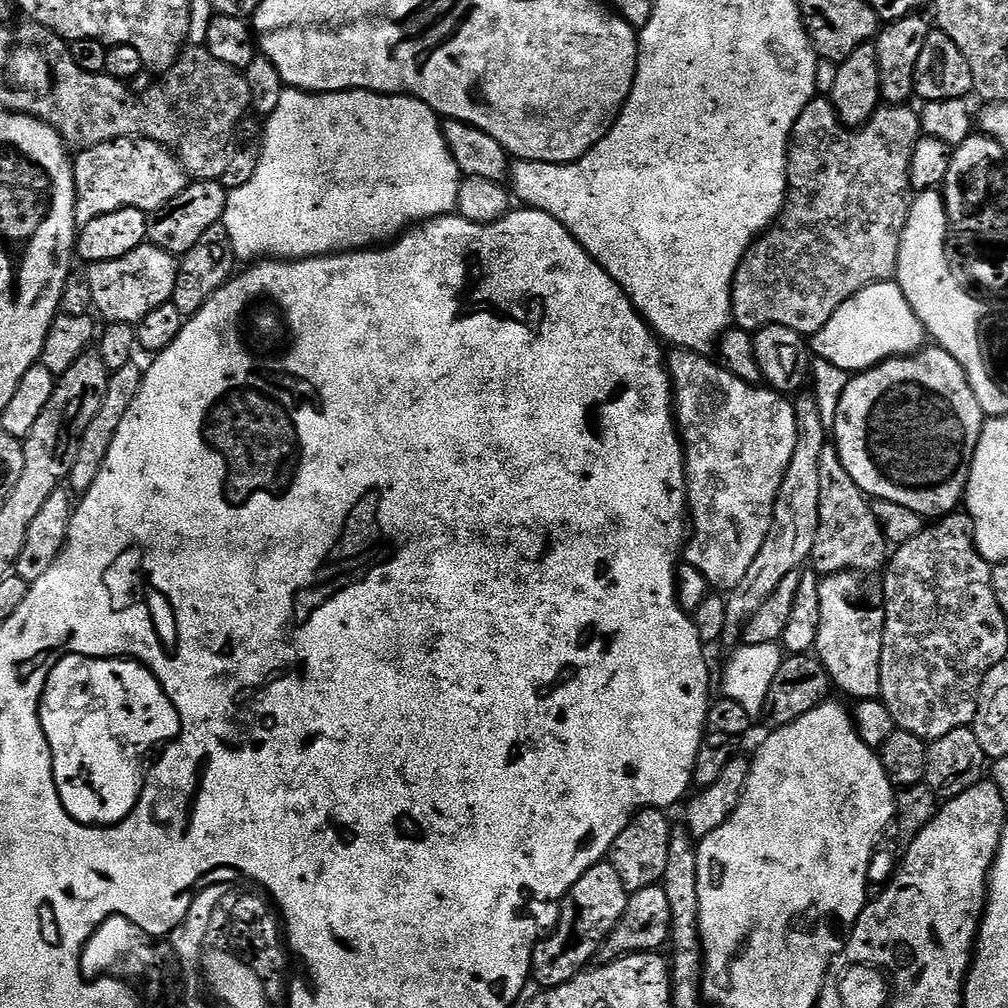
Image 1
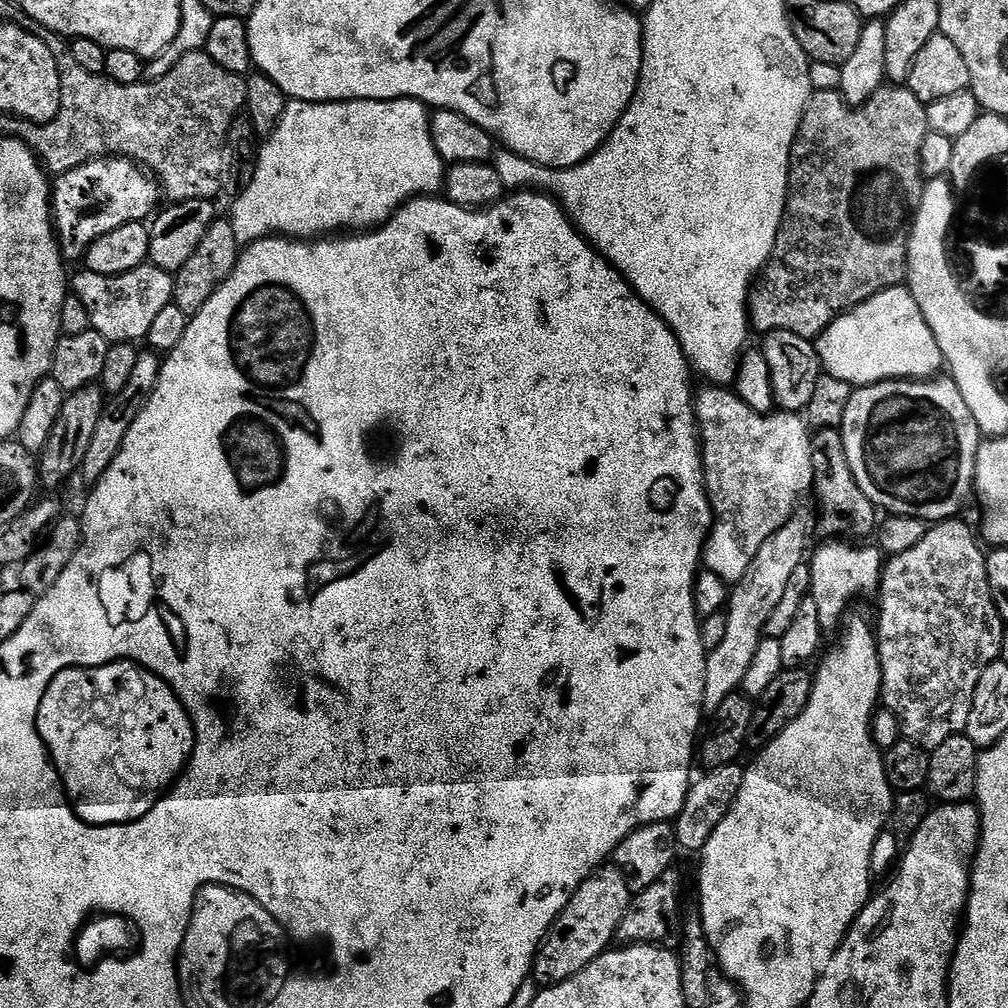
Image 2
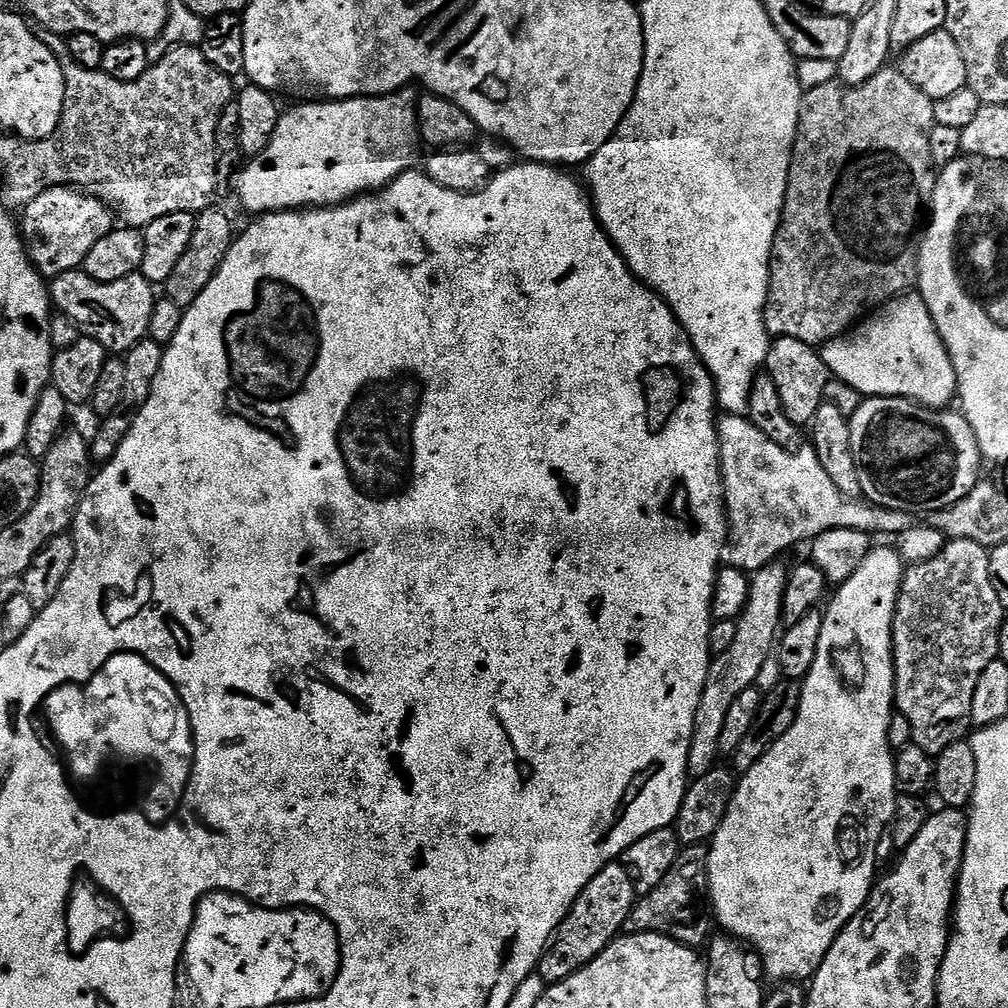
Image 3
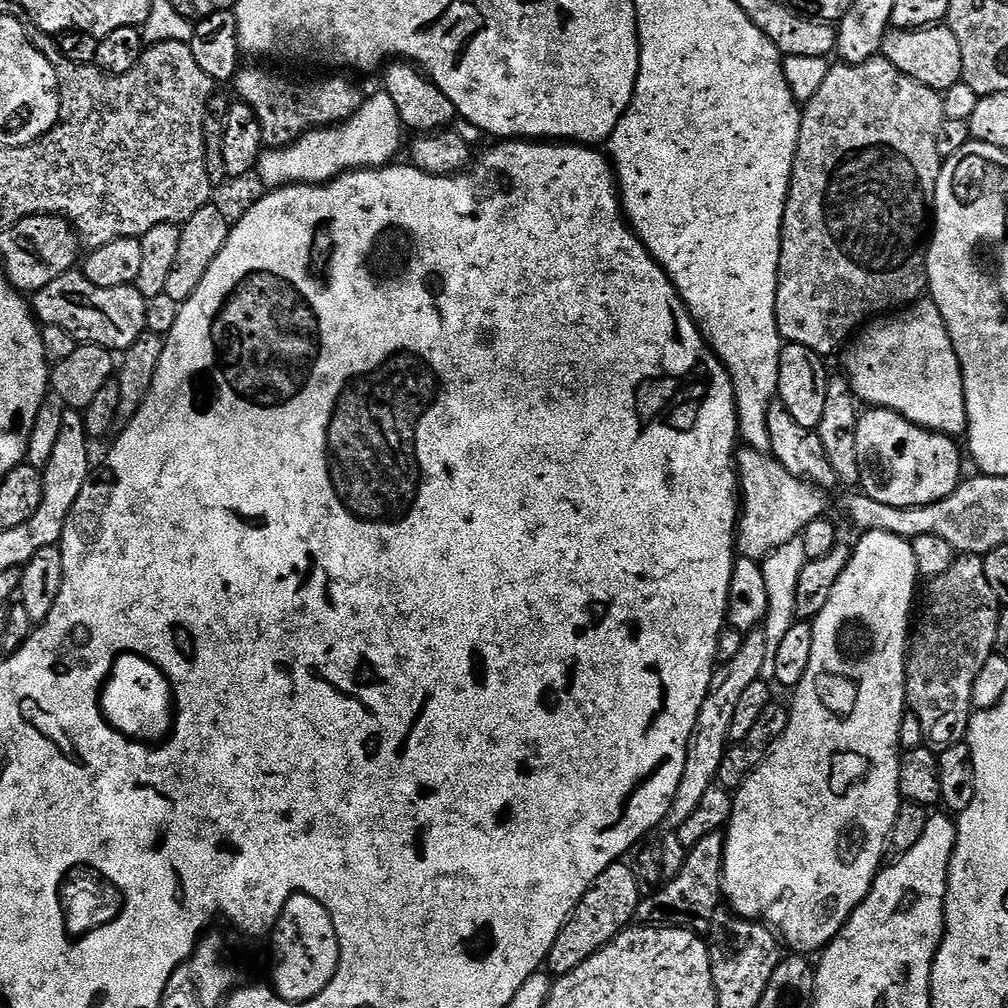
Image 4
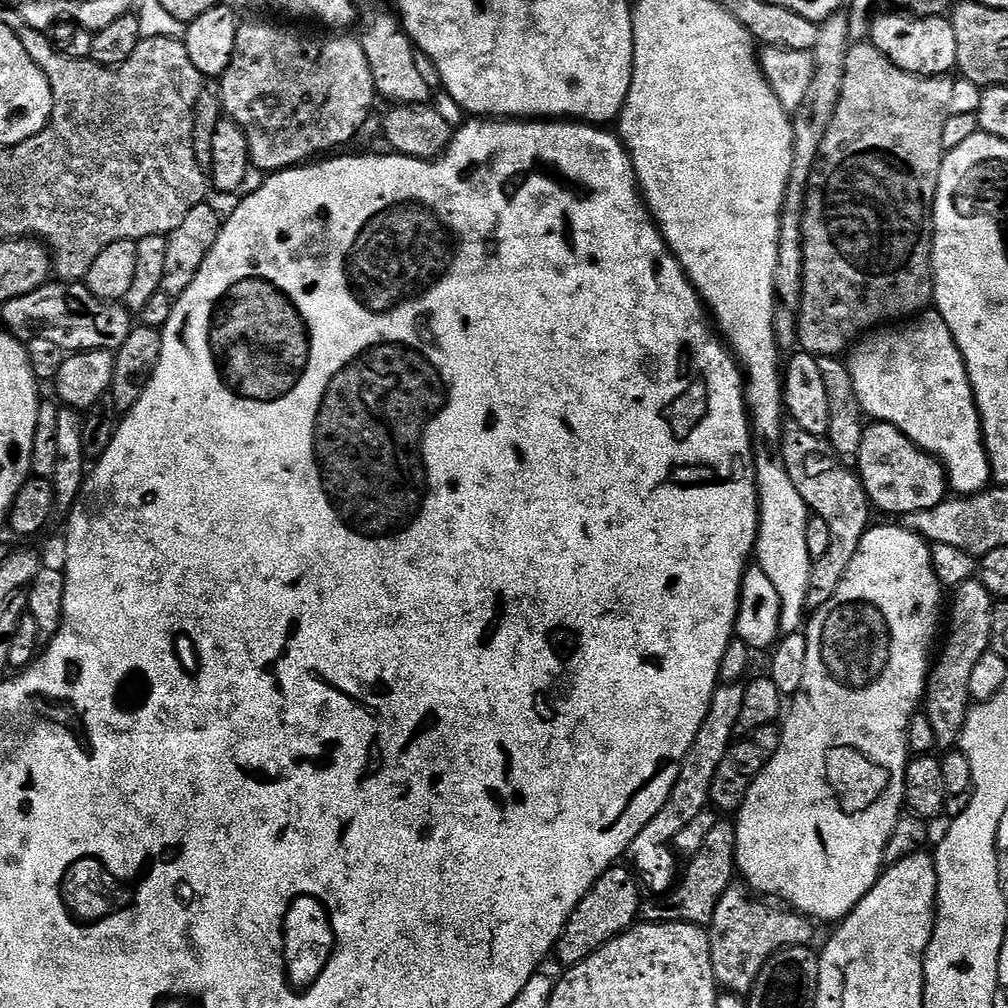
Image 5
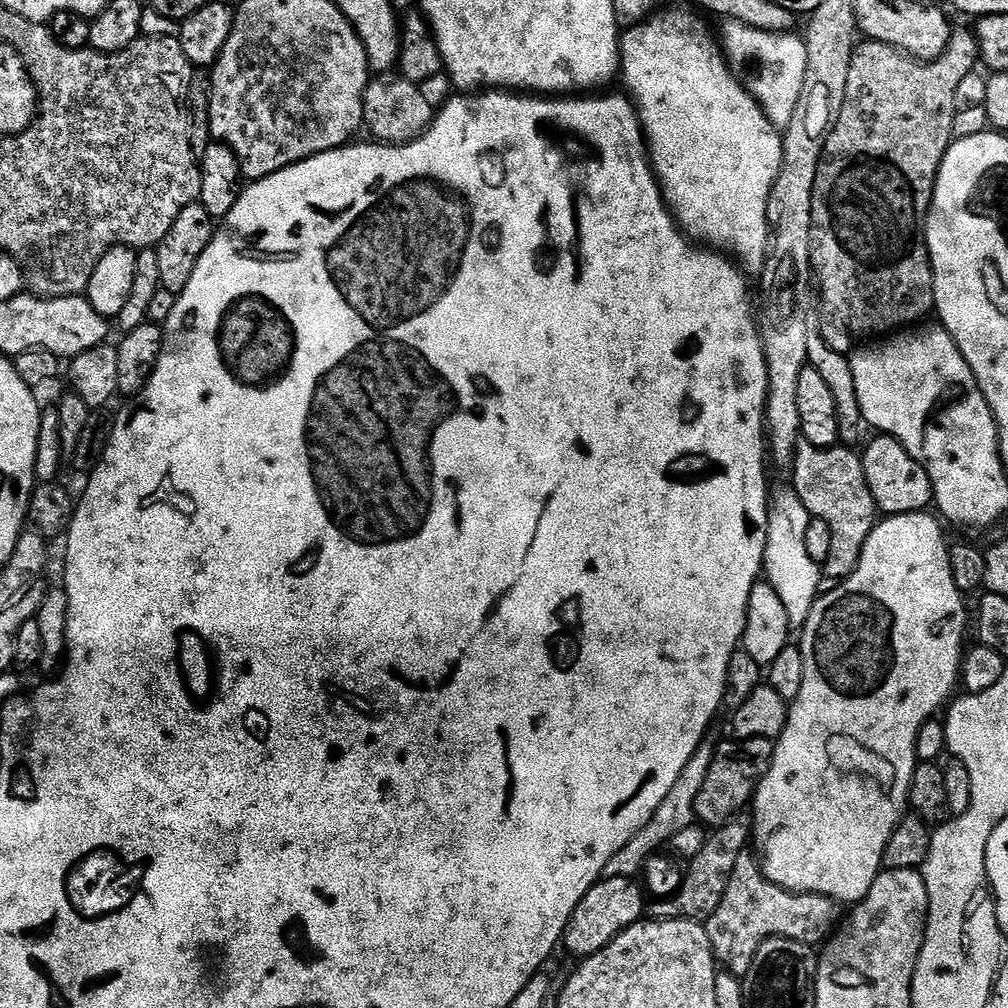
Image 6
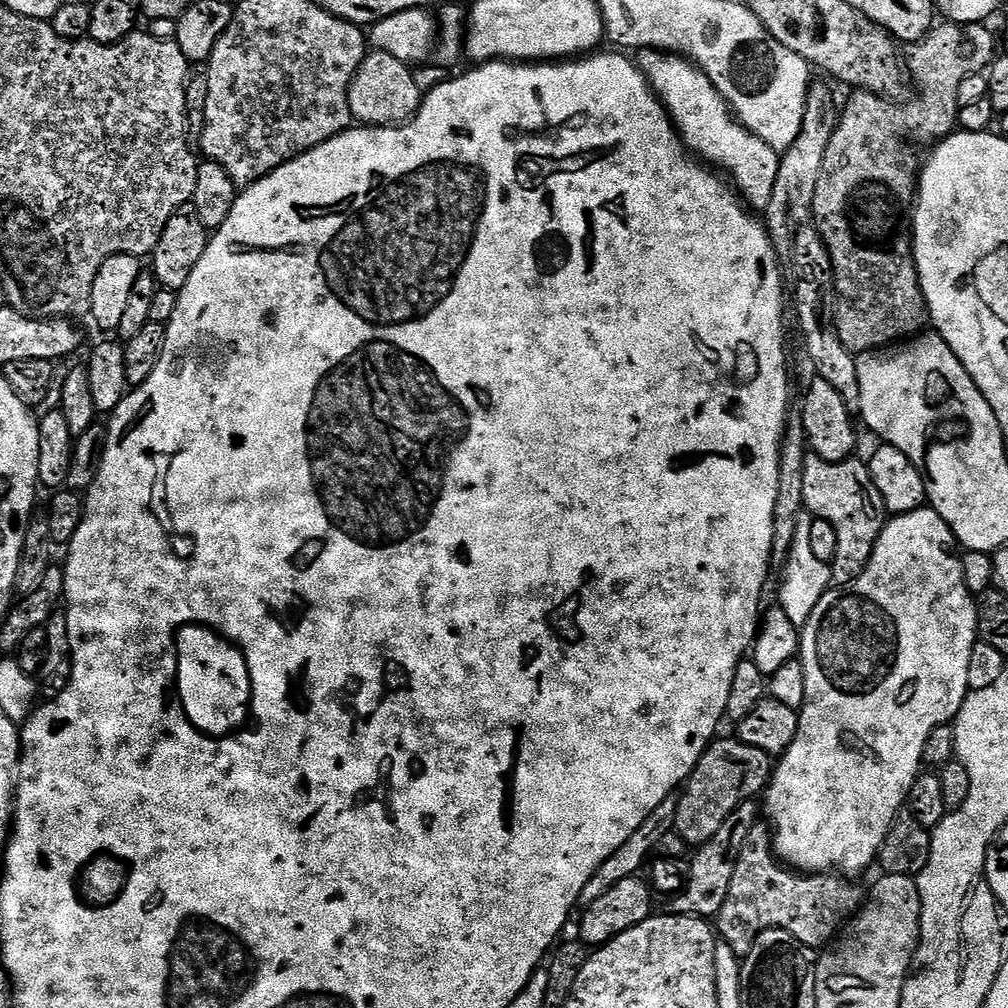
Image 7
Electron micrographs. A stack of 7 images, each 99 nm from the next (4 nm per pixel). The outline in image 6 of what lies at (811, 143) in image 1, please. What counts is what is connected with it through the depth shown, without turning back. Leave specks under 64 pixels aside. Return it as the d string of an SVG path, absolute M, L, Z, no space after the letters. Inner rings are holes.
M957 27L953 31L950 42L944 53L936 60L916 60L899 52L894 46L886 46L877 40L865 39L857 43L852 51L850 74L846 77L846 98L842 102L842 114L822 150L822 158L818 162L818 174L814 178L814 202L812 203L812 272L814 284L820 287L820 335L835 352L851 353L857 346L863 345L869 338L884 338L905 326L916 326L925 318L933 315L936 307L934 294L934 274L932 259L928 256L928 241L926 239L926 221L928 209L932 206L932 195L936 189L936 179L944 164L944 155L954 141L954 114L958 111L956 95L958 85L966 74L977 71L981 63L980 44L976 41L975 31Z

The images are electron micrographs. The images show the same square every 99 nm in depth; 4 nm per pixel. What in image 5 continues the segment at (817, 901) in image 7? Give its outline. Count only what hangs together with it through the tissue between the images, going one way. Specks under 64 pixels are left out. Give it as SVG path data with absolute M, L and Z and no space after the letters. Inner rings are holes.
M733 886L726 890L726 894L722 894L718 910L714 910L714 918L706 925L714 978L725 993L747 997L762 966L776 951L813 943L811 940L816 936L812 929L815 928L813 921L795 910L771 908L768 904L771 903L757 898L747 887Z

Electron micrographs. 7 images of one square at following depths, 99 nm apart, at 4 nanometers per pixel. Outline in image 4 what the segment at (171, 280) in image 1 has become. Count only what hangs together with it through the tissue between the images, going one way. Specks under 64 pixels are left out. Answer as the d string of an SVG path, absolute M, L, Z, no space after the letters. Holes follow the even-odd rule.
M73 270L54 278L50 286L35 293L30 300L33 313L41 325L62 326L80 344L97 344L109 350L129 348L146 330L147 300L136 287L94 286L83 271Z

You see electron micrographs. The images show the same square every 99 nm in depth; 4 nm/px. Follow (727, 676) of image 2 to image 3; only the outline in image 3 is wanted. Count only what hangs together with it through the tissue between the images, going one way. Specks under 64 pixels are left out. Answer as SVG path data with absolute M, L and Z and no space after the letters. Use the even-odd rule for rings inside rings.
M773 562L751 573L748 601L740 619L736 621L738 634L734 634L734 642L730 650L726 650L726 654L715 657L712 665L708 667L706 686L698 702L698 714L694 714L694 734L690 738L688 751L689 777L701 776L711 768L717 767L716 756L721 755L718 738L722 738L722 725L726 722L726 714L734 703L734 698L738 698L742 690L751 688L757 683L762 665L774 656L778 633L782 628L782 598L786 594L789 573L789 569L783 568L781 564Z

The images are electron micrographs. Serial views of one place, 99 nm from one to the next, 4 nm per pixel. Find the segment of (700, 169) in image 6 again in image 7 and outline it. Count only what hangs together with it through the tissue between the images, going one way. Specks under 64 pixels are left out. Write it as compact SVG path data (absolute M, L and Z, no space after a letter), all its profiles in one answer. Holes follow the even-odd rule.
M644 50L639 56L638 67L647 78L652 91L667 108L685 149L701 161L715 166L721 173L727 174L735 191L749 209L767 208L770 194L774 194L774 182L778 178L781 153L766 146L762 138L754 135L733 116L732 109L722 98L722 94L718 94L708 75L692 61L659 50Z

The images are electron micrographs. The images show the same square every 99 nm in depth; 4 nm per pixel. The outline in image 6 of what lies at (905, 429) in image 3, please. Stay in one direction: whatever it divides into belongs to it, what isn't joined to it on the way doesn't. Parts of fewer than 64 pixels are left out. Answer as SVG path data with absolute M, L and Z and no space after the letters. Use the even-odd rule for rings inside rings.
M876 434L873 437L863 445L862 459L866 482L870 486L870 494L874 494L877 509L888 516L925 511L933 503L932 483L926 470L917 460L910 458L908 451L892 436Z

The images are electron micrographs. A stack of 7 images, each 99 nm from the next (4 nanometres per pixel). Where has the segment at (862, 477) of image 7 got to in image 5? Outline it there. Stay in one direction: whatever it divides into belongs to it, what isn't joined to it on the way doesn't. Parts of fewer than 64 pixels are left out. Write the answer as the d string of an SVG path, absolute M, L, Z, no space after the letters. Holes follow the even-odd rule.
M788 422L782 429L781 442L782 458L786 458L790 482L794 482L798 494L802 494L809 513L822 518L826 526L830 526L830 546L826 549L826 554L822 554L822 558L813 563L810 586L806 590L806 609L813 613L826 606L826 602L834 598L834 590L842 586L842 578L846 570L850 570L850 562L854 562L854 554L858 554L858 546L868 533L870 505L859 475L849 465L836 459L827 439Z

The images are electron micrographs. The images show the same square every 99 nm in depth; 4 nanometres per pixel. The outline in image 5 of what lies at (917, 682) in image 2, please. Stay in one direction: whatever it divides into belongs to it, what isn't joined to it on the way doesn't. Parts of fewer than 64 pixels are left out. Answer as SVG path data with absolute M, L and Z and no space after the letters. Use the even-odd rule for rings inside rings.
M973 578L962 582L951 593L952 609L946 612L946 628L948 624L948 637L944 640L944 649L940 652L940 657L935 657L928 674L928 687L924 689L924 699L922 701L922 711L930 718L930 722L936 731L936 742L941 749L952 750L959 745L960 735L964 729L964 723L968 717L968 710L972 695L970 694L970 674L974 670L978 658L990 650L990 614L994 597L988 593L986 586L978 579Z

